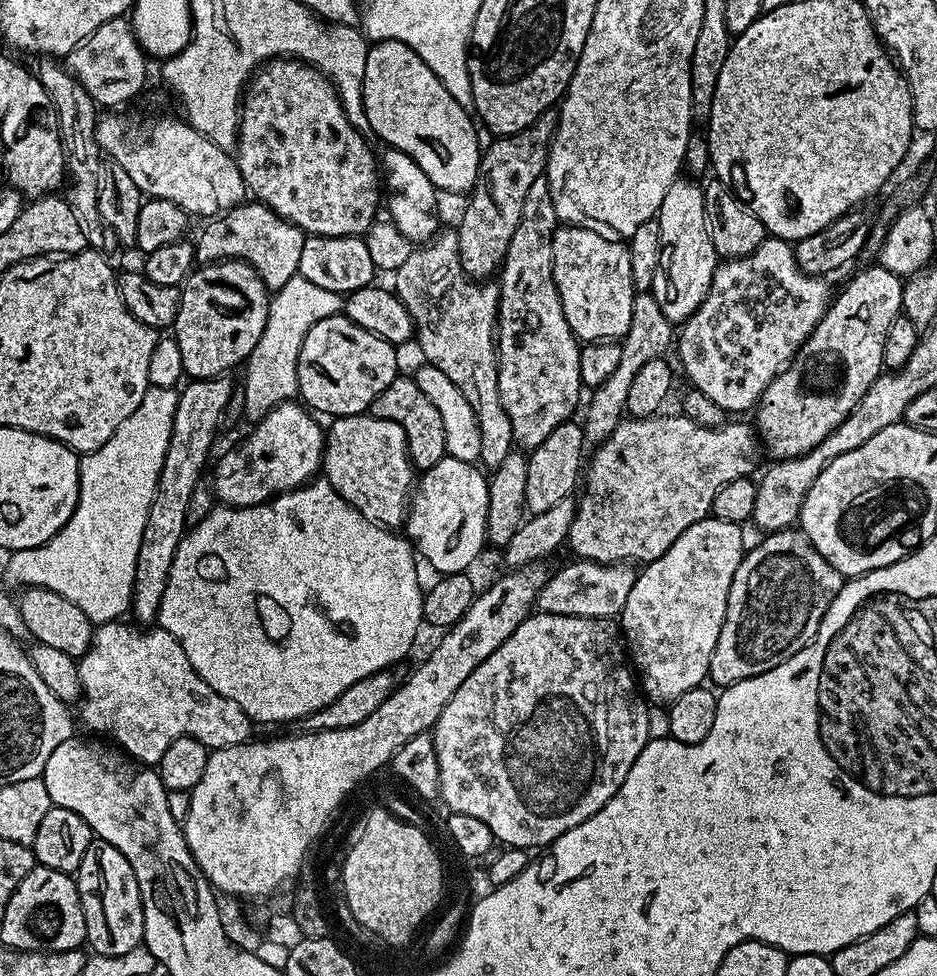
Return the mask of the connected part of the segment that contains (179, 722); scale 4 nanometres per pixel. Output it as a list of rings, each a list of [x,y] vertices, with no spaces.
[[[124,623],[100,624],[92,633],[90,646],[78,660],[83,696],[78,707],[80,716],[90,731],[105,732],[106,735],[113,736],[117,740],[115,743],[133,761],[145,766],[159,765],[162,754],[166,754],[166,746],[183,736],[202,742],[210,750],[249,743],[253,735],[253,721],[248,719],[238,702],[230,702],[230,698],[215,692],[195,672],[190,666],[190,658],[186,658],[186,650],[182,650],[174,634],[159,626],[141,630]]]

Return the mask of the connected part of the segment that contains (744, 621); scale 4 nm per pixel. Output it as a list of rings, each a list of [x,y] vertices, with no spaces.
[[[791,527],[765,535],[760,545],[745,551],[744,561],[734,574],[726,618],[718,634],[718,646],[714,646],[714,654],[710,654],[708,680],[719,686],[737,684],[746,678],[766,674],[766,670],[774,670],[774,666],[786,662],[788,656],[798,654],[798,650],[802,650],[816,637],[830,602],[834,602],[840,592],[841,583],[840,572],[834,570],[834,566],[830,566],[830,562],[818,554],[818,550],[814,550],[804,532]]]

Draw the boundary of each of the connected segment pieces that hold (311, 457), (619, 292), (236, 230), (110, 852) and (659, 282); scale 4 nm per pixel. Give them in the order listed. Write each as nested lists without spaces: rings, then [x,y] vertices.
[[[303,403],[279,404],[261,416],[256,428],[240,448],[232,448],[216,464],[210,487],[221,505],[229,508],[249,508],[265,504],[273,496],[290,492],[309,483],[321,471],[324,463],[325,429]]]
[[[565,223],[557,227],[552,245],[554,286],[560,295],[562,314],[566,314],[573,336],[580,342],[619,341],[630,330],[630,310],[637,294],[632,285],[627,243],[609,238],[592,226]]]
[[[241,202],[235,208],[219,216],[213,216],[208,224],[200,232],[200,237],[195,237],[196,264],[217,264],[220,260],[241,260],[246,262],[262,278],[262,282],[269,290],[275,290],[286,286],[290,278],[294,278],[300,271],[300,259],[302,258],[302,246],[306,234],[298,226],[294,226],[289,220],[283,220],[274,210],[270,210],[265,204],[259,202]]]
[[[99,838],[93,839],[91,846],[80,863],[79,872],[75,873],[76,889],[80,891],[82,910],[86,918],[87,943],[92,944],[91,951],[97,956],[117,956],[127,954],[128,951],[141,947],[144,938],[144,907],[142,894],[138,890],[138,878],[134,878],[134,866],[110,842]]]
[[[677,178],[666,190],[666,198],[662,198],[658,219],[662,230],[660,269],[654,274],[650,291],[668,320],[683,322],[702,306],[718,263],[706,222],[703,187],[695,179]]]

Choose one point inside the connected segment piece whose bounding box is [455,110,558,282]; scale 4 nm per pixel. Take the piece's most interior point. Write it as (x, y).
(511, 164)

